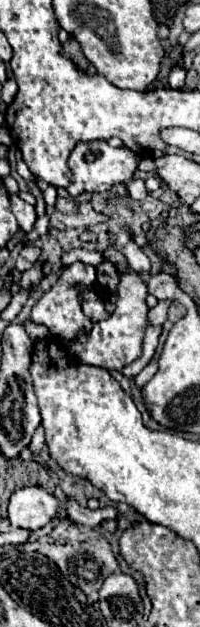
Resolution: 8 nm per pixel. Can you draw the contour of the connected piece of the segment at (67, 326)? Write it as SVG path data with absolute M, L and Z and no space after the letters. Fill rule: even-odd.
M75 262L71 264L63 274L61 278L35 302L35 306L31 308L31 320L37 322L37 324L45 324L53 336L65 340L65 342L73 342L77 338L77 332L81 328L85 330L91 330L93 322L81 312L81 304L79 304L79 298L77 298L77 290L73 288L75 282L81 282L85 286L95 286L95 268L89 266L89 264L83 264L83 262Z

